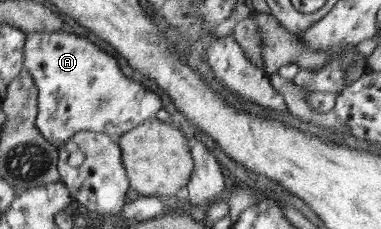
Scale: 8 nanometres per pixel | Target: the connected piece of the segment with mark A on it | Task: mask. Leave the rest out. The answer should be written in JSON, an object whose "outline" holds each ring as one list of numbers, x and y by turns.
{"outline":[[68,30,31,32,29,41,28,70,36,79,39,91,37,97,38,115,37,129,46,141,58,149,70,140,70,137,82,131,104,133,114,141,125,136,127,132,144,124,146,119,154,117,162,109,162,101,150,88,141,82,130,79,113,56,104,52,95,43]]}

